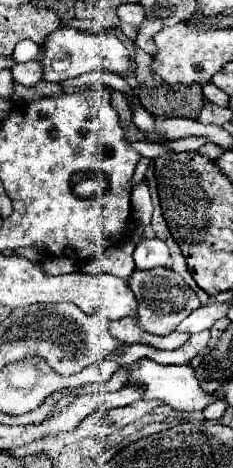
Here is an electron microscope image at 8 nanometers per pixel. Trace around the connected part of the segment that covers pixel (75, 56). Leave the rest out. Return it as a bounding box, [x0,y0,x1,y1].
[41,27,131,83]

